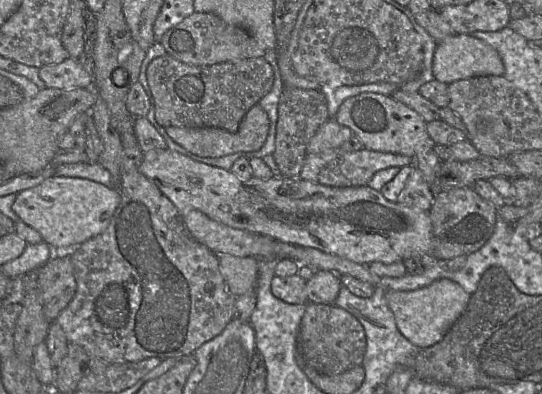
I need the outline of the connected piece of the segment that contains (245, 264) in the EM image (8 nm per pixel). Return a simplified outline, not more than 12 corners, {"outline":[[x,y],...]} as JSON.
{"outline":[[219,255],[219,270],[237,296],[256,289],[259,260]]}

